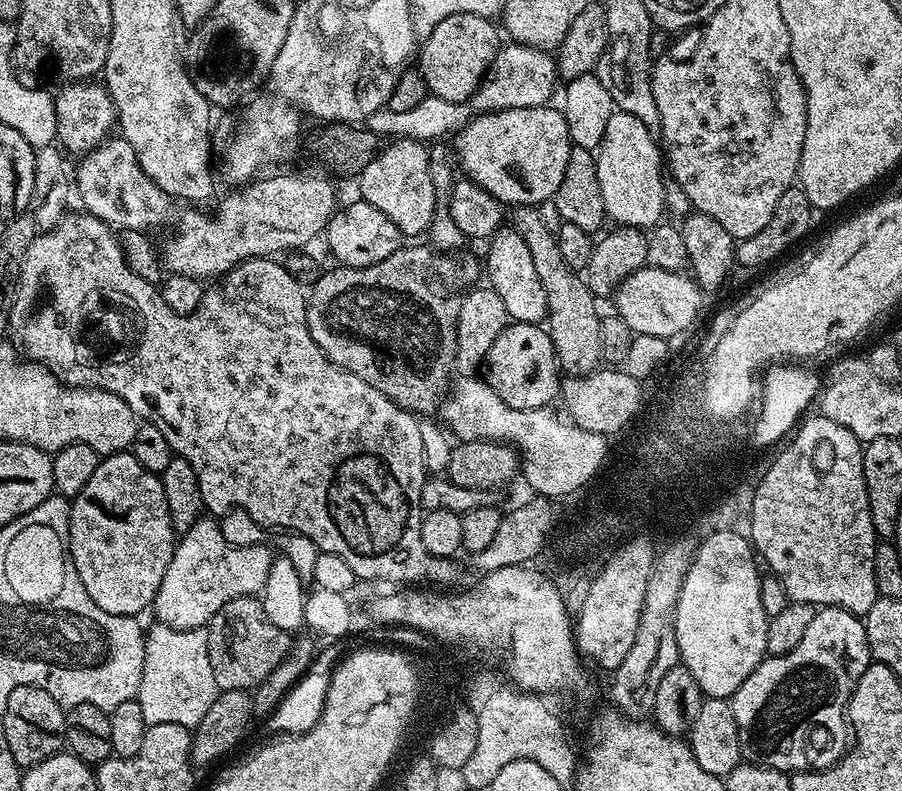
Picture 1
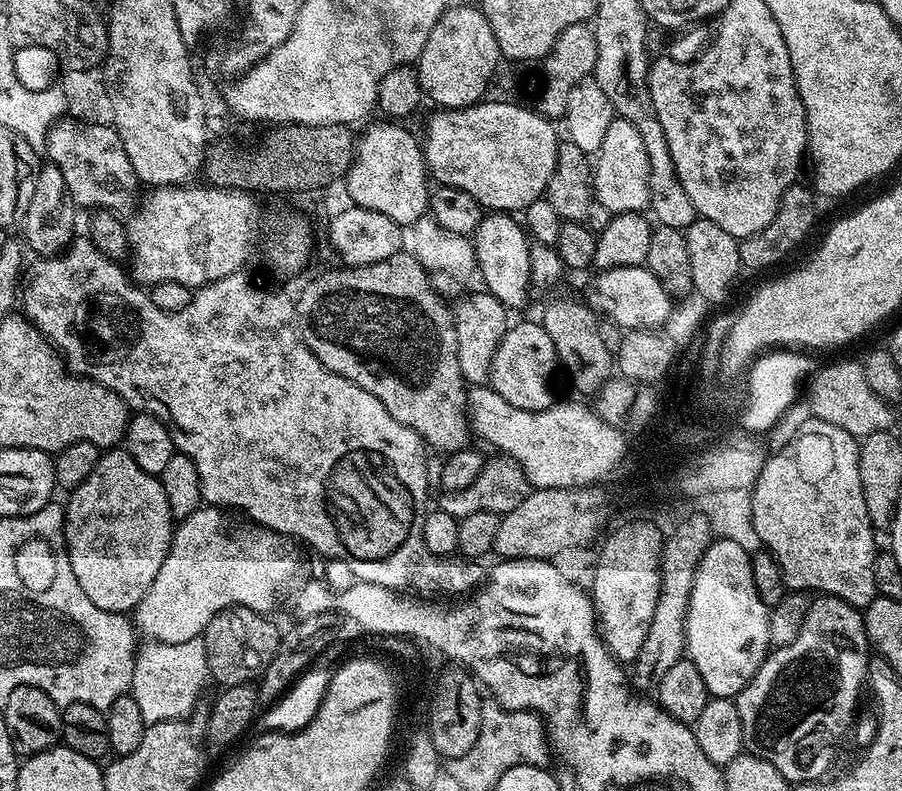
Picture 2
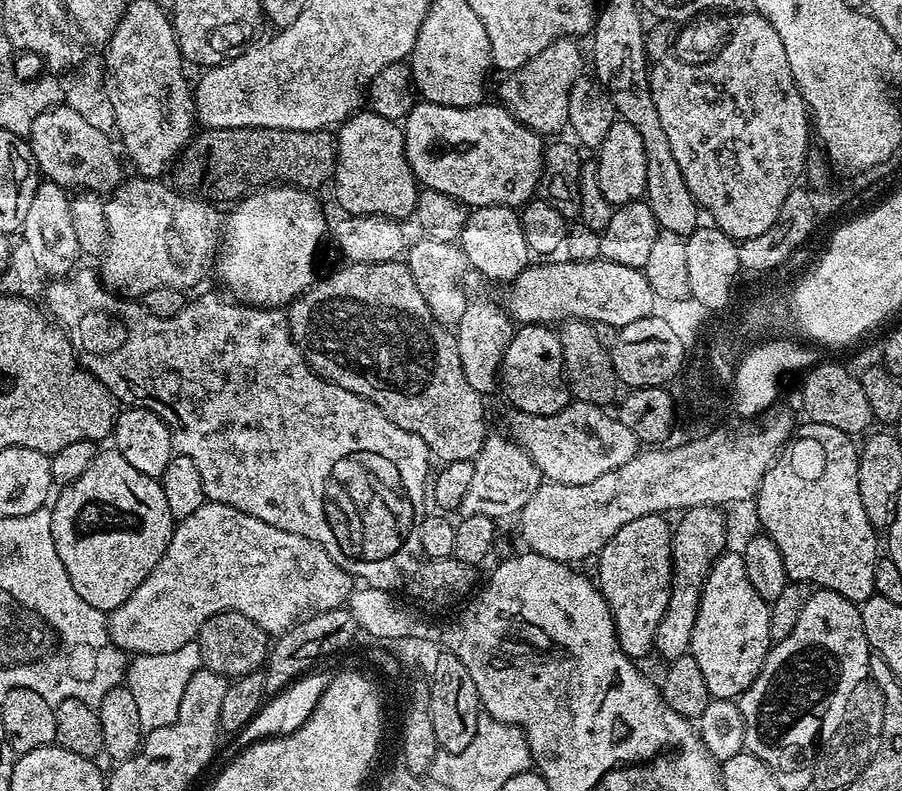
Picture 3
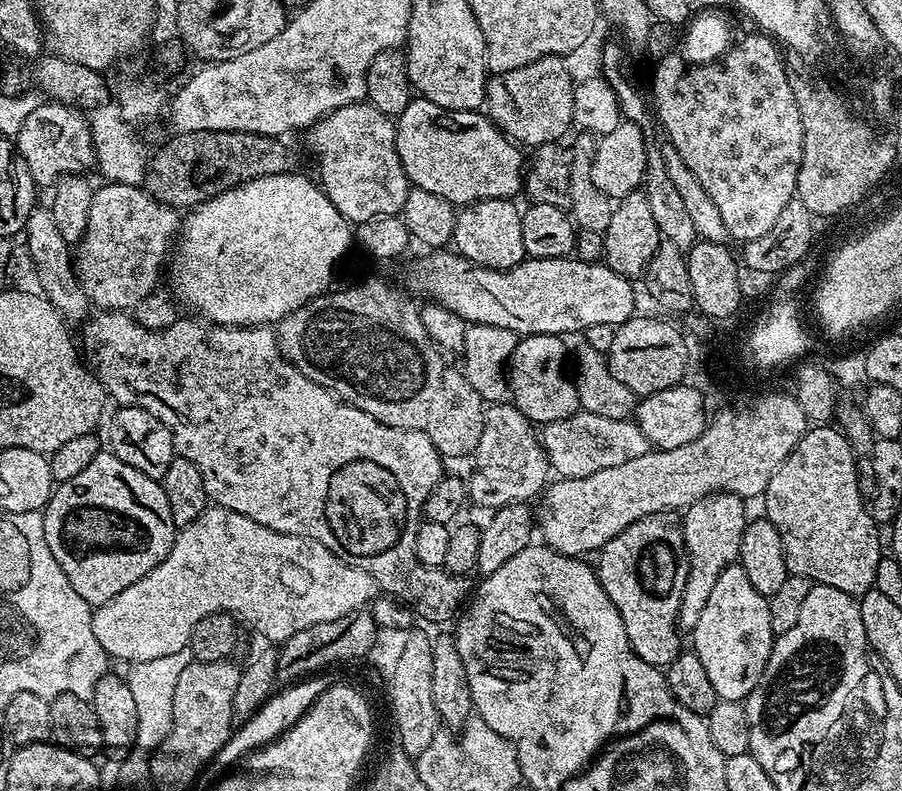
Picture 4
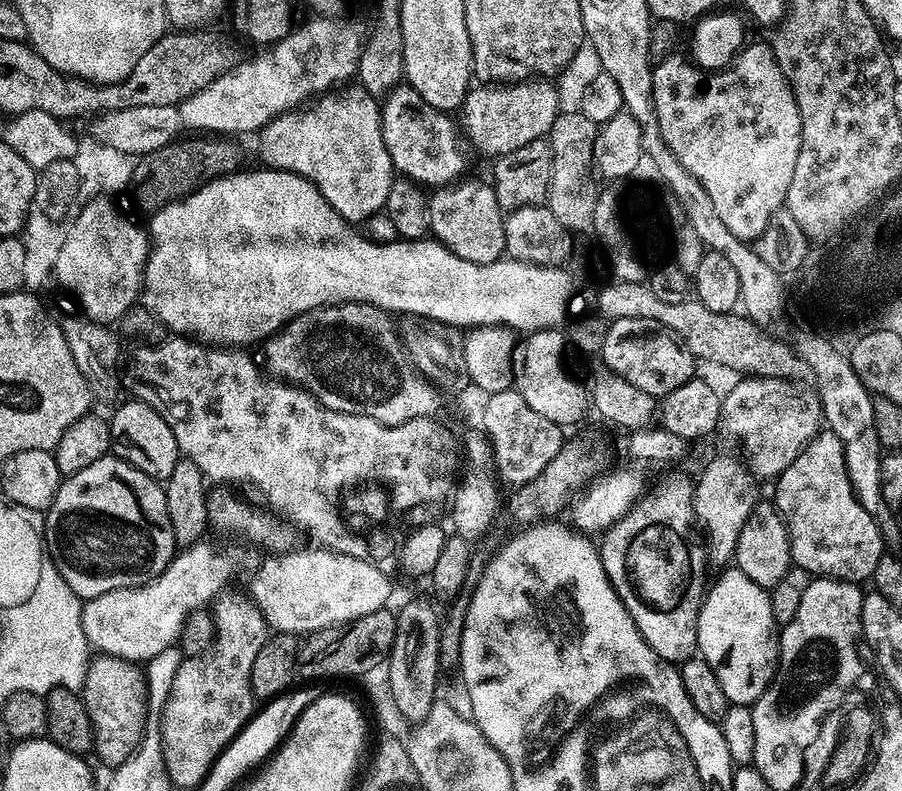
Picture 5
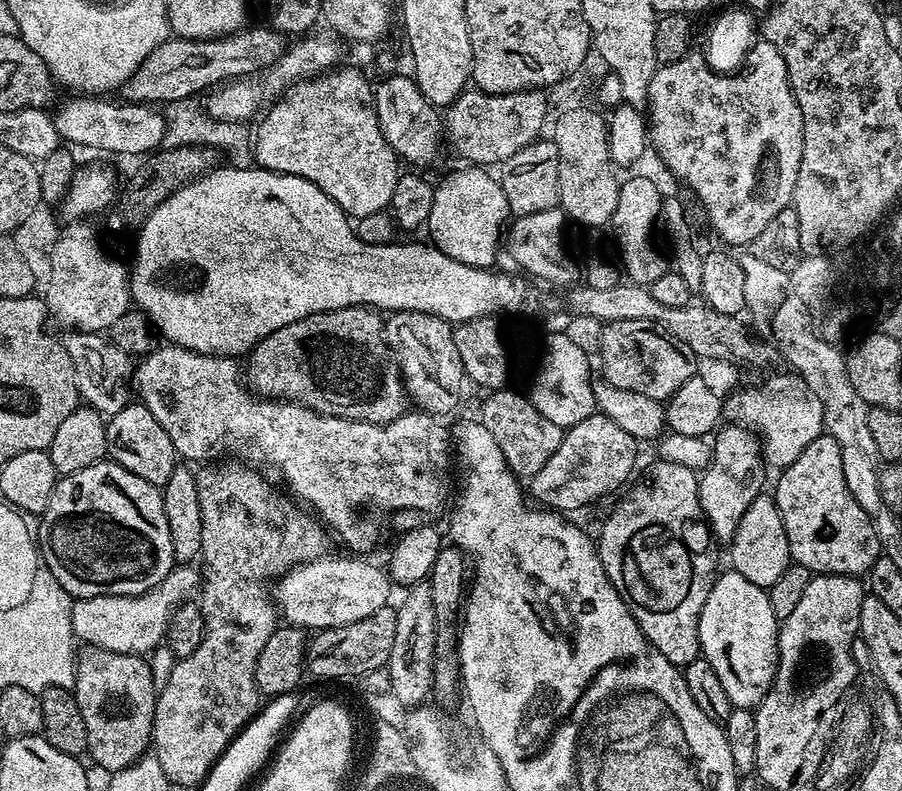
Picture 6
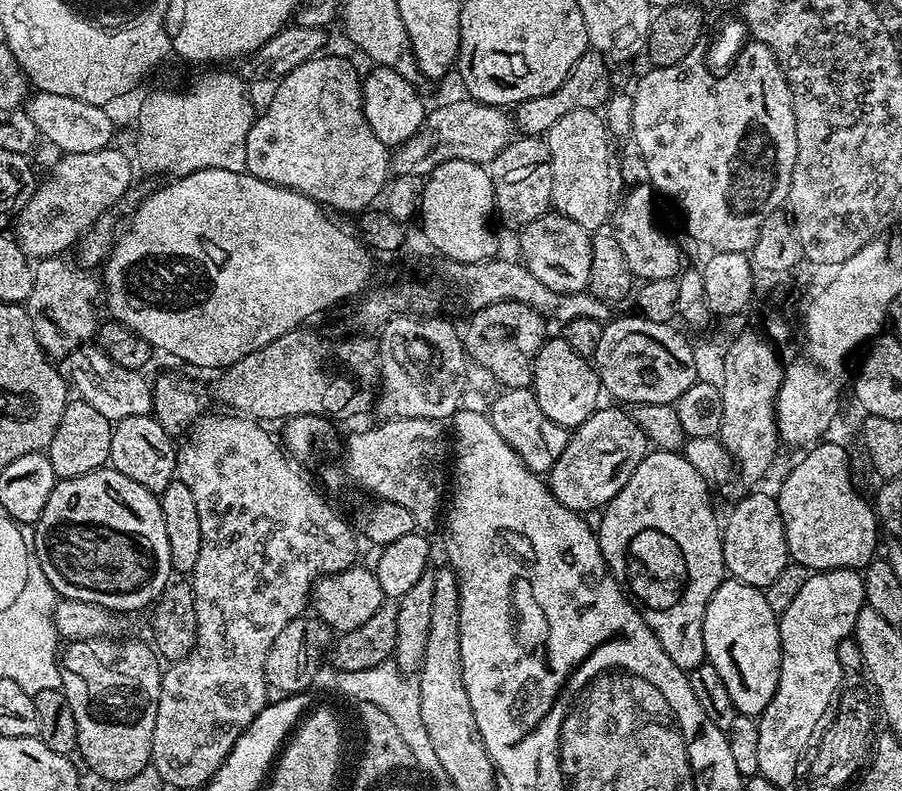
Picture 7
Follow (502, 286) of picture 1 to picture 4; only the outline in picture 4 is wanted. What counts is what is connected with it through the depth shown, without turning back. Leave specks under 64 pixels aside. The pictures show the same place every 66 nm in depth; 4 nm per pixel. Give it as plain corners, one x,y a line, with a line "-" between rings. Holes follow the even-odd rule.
479,200
465,204
456,213
451,243
455,251
471,264
483,268
513,268
525,260
522,246
521,209
507,200

